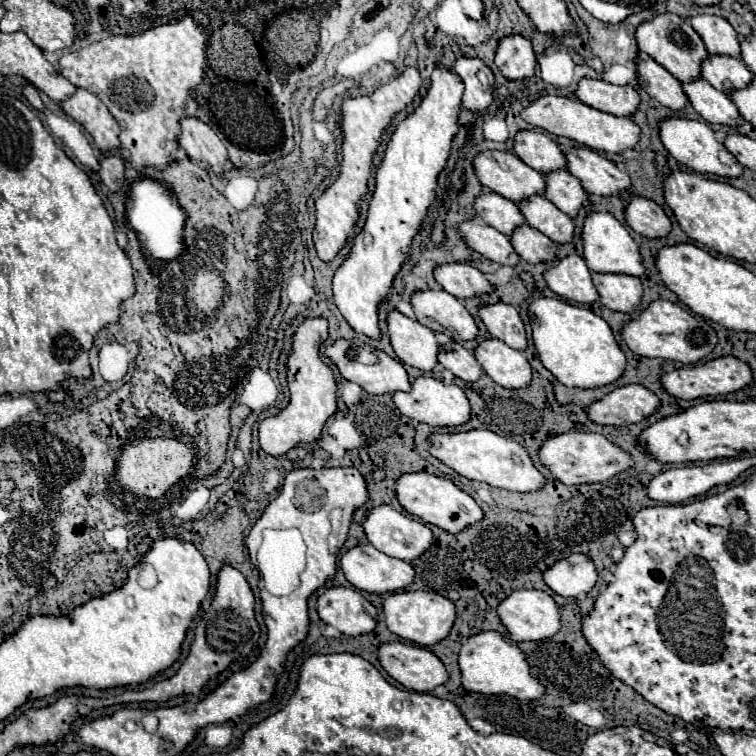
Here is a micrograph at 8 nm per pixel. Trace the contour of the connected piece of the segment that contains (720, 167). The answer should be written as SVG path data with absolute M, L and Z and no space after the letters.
M666 118L660 122L660 138L664 148L670 152L672 158L676 158L680 164L692 168L700 174L716 174L722 178L738 178L742 176L744 166L736 160L732 164L722 164L720 154L726 154L726 146L716 140L712 128L706 122L698 120L686 120L686 118Z

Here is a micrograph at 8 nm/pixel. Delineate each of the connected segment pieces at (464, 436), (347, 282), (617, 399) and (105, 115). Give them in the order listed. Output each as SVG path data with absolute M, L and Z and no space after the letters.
M470 430L456 434L432 434L430 436L430 452L440 462L450 466L454 472L468 480L486 482L494 488L510 490L510 492L536 492L546 484L544 474L534 466L528 450L514 442L512 438L498 436L490 430Z
M438 64L426 98L414 114L406 116L406 120L396 126L388 142L388 150L376 172L376 190L368 206L366 226L354 238L348 258L334 274L334 304L354 332L372 340L380 338L378 306L388 296L396 274L406 264L412 238L420 232L420 226L436 200L438 176L446 168L452 140L458 134L462 92L462 80Z
M628 384L612 390L604 400L592 402L586 412L598 424L624 426L652 416L660 406L658 396L642 384Z
M78 88L74 96L62 102L62 110L92 136L96 148L102 154L120 148L120 140L118 140L120 126L116 124L104 102L92 92Z

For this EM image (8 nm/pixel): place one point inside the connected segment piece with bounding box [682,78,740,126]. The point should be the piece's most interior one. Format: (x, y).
(714, 106)

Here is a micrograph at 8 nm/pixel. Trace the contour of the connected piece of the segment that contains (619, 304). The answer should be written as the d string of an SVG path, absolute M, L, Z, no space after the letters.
M594 274L594 286L600 294L600 302L622 314L630 314L640 306L642 280L626 274Z

